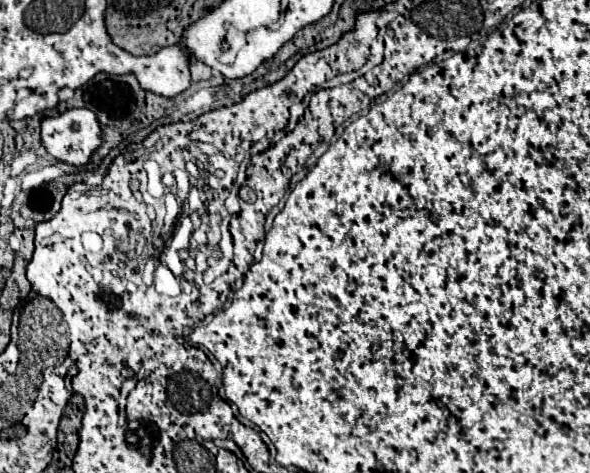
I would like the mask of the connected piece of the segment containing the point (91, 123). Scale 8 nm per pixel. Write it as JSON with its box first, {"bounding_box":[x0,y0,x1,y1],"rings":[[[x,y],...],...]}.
{"bounding_box":[43,109,101,165],"rings":[[[71,109],[43,121],[43,145],[57,159],[71,165],[89,163],[91,153],[101,145],[101,127],[89,109]]]}

